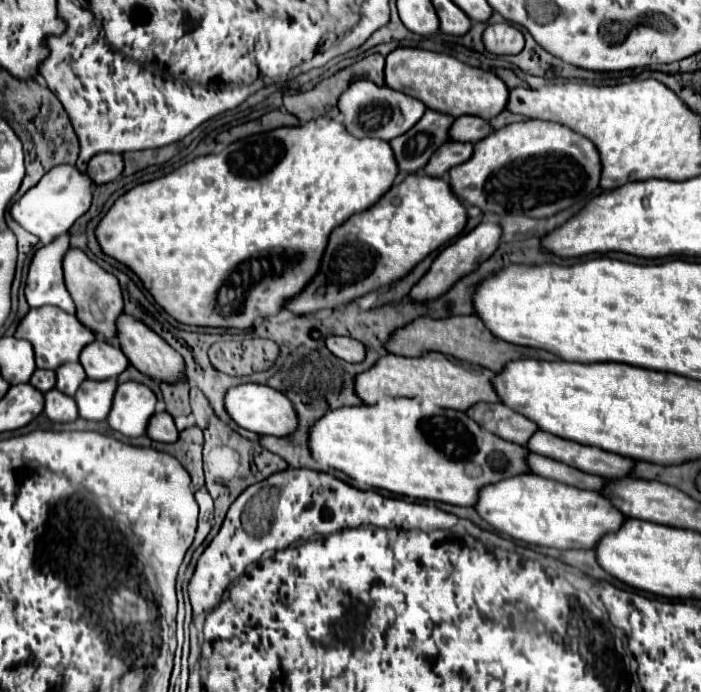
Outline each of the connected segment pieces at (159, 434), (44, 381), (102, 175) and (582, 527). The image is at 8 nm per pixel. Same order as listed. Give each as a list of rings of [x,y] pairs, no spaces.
[[[161,412],[151,416],[151,422],[147,426],[147,436],[157,442],[175,442],[179,438],[179,432],[173,424],[173,418],[167,412]]]
[[[35,370],[29,384],[41,392],[49,392],[51,388],[55,388],[55,372],[53,370]]]
[[[113,152],[95,154],[89,160],[89,168],[87,168],[87,176],[95,184],[107,184],[115,180],[121,172],[123,172],[123,158],[121,154],[113,154]]]
[[[517,474],[483,486],[473,508],[497,532],[527,544],[551,546],[557,550],[593,550],[595,542],[599,542],[599,534],[607,534],[605,530],[615,530],[615,526],[619,526],[625,518],[619,510],[611,508],[611,502],[603,502],[603,498],[591,490],[545,480],[535,474]]]

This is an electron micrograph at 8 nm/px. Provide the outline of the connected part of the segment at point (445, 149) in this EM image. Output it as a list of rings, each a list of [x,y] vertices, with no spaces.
[[[447,142],[447,146],[441,146],[433,156],[431,162],[427,162],[425,172],[435,174],[437,178],[445,178],[447,172],[453,166],[459,166],[467,162],[473,156],[473,144],[471,142]]]

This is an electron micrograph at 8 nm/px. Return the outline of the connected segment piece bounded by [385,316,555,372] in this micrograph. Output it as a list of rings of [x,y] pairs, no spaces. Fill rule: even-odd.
[[[419,316],[413,322],[397,328],[385,342],[385,350],[391,354],[403,354],[403,356],[419,356],[423,352],[441,352],[445,356],[453,356],[453,358],[459,358],[465,362],[479,364],[493,372],[499,372],[505,366],[505,362],[517,360],[517,358],[555,360],[555,356],[551,356],[545,350],[519,348],[515,344],[495,338],[493,334],[487,334],[487,330],[483,330],[483,326],[479,326],[479,318],[475,318],[475,316],[449,316],[449,318],[439,318],[439,320]]]

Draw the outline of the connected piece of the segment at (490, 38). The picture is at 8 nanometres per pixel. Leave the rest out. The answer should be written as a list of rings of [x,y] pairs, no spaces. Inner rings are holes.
[[[509,22],[489,24],[483,32],[485,48],[493,54],[519,54],[523,50],[523,34]]]

